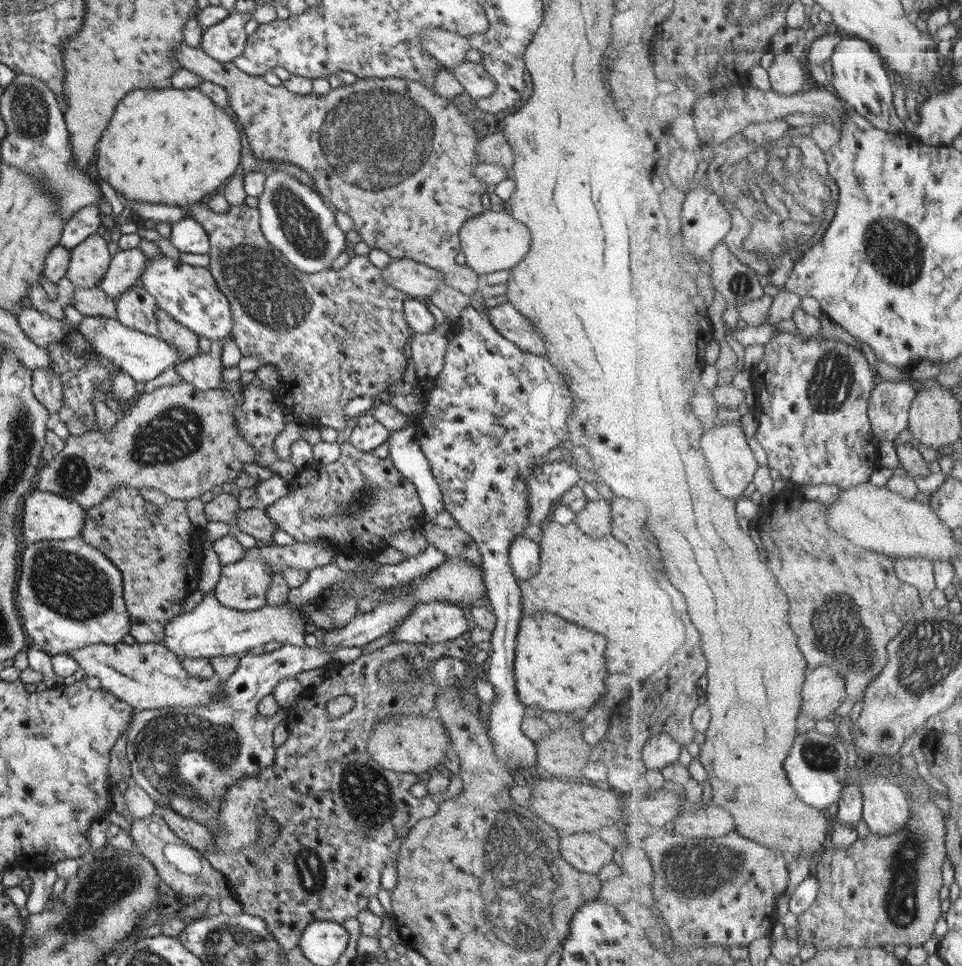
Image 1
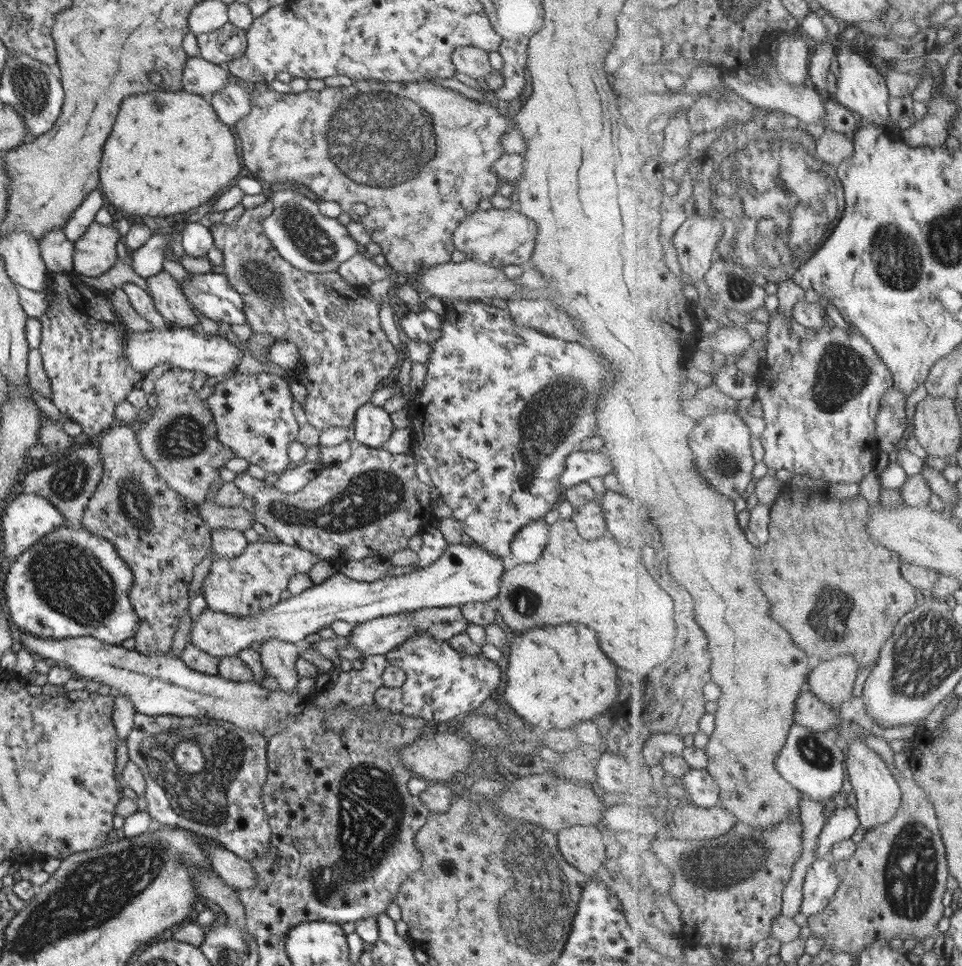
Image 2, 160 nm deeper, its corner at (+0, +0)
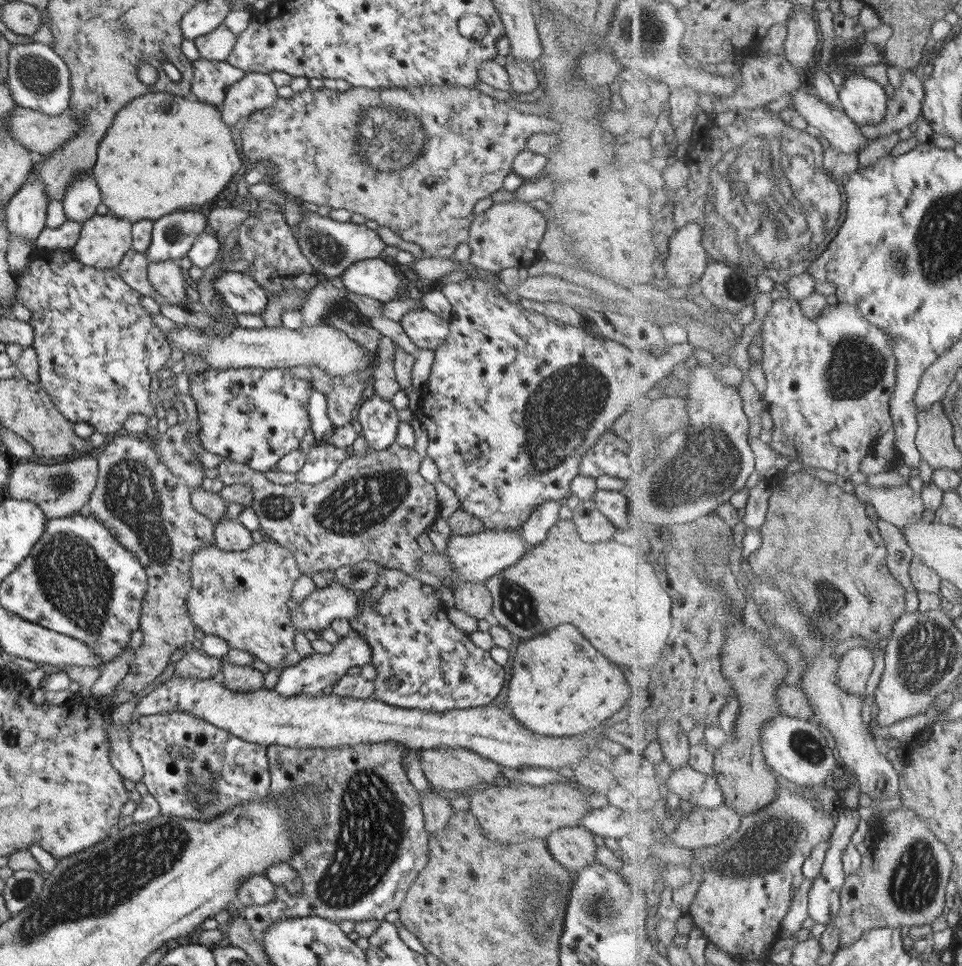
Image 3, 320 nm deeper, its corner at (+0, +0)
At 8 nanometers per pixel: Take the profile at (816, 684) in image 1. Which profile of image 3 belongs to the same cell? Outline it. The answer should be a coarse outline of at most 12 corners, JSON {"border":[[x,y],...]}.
{"border":[[866,647],[841,656],[837,686],[863,695],[875,657]]}

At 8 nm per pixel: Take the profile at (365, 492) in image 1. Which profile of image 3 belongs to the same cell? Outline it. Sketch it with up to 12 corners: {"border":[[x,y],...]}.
{"border":[[412,446],[314,485],[222,459],[300,575],[361,561],[410,575],[437,519]]}

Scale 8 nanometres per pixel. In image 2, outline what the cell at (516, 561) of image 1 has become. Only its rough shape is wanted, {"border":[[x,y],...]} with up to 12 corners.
{"border":[[543,518],[522,526],[510,554],[534,563],[549,533]]}

